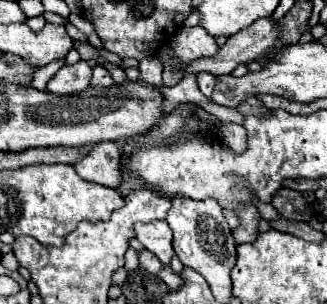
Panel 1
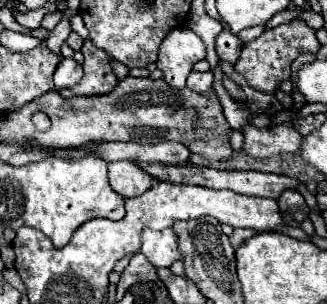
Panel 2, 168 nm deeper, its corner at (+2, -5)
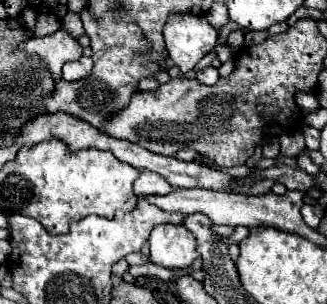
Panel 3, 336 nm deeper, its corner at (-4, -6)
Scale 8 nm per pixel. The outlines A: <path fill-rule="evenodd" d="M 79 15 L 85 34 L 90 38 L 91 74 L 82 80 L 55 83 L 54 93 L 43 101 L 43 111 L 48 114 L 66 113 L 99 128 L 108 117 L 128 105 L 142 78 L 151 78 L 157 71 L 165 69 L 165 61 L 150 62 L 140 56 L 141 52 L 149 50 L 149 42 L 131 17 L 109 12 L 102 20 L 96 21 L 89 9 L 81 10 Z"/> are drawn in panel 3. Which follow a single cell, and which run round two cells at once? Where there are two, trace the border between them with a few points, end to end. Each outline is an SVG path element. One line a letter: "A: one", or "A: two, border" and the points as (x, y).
A: one

